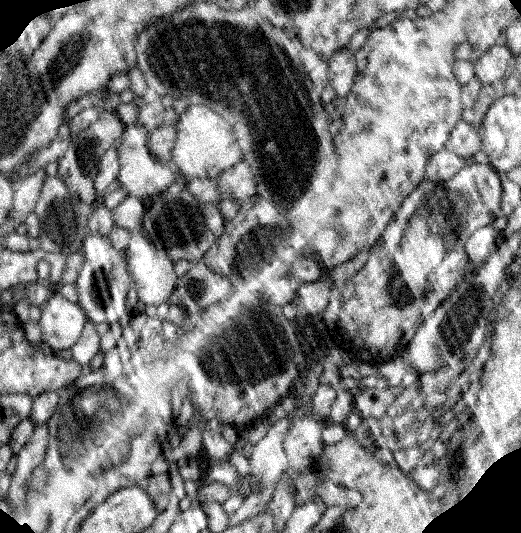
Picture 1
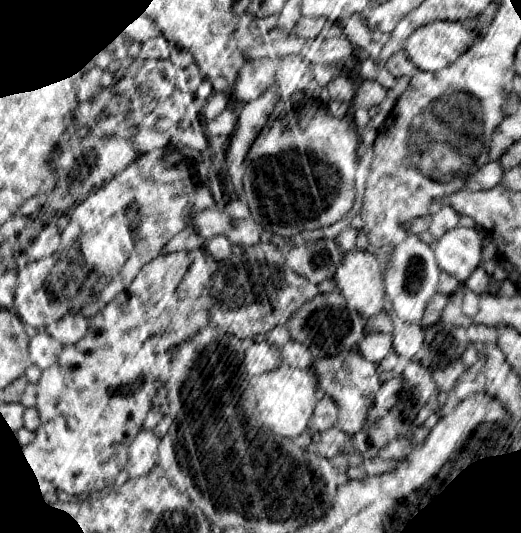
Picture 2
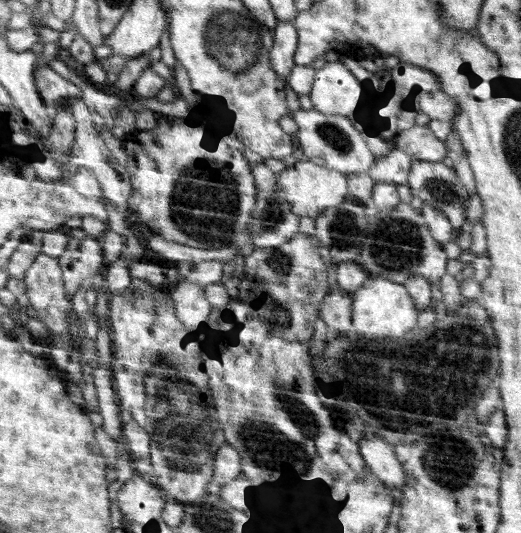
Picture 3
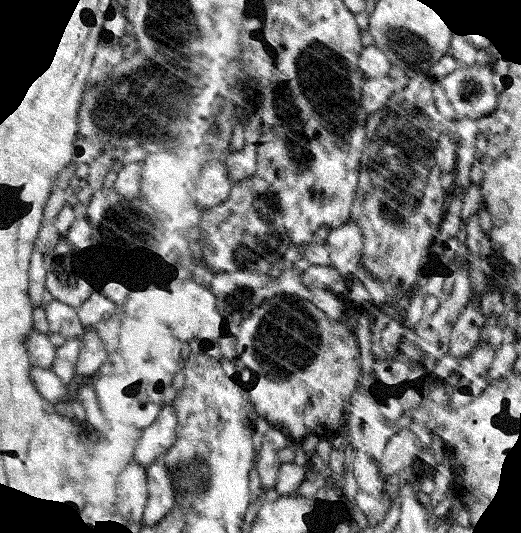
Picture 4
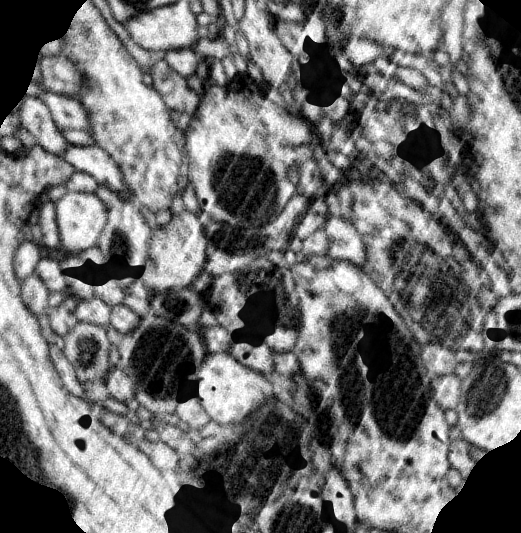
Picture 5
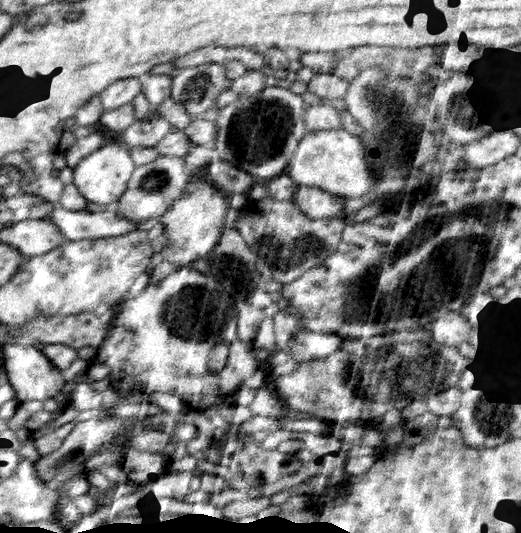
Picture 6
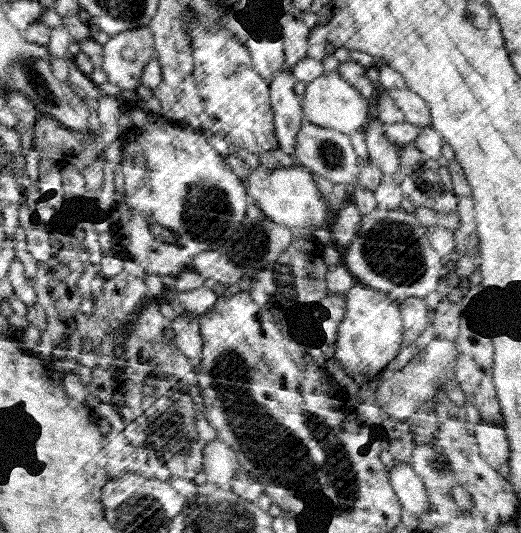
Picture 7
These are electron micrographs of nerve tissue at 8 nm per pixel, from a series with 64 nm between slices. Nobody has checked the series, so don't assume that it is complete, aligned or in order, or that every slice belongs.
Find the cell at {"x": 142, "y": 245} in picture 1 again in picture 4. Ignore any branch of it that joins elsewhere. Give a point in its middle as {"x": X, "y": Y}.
{"x": 186, "y": 307}

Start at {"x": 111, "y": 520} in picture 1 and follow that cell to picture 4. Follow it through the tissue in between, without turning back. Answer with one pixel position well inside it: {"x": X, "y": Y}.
{"x": 281, "y": 521}

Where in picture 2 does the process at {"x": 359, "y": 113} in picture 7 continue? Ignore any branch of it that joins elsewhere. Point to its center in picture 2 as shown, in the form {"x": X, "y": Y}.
{"x": 459, "y": 253}

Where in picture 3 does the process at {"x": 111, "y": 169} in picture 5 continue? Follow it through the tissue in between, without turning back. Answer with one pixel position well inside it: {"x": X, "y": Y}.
{"x": 286, "y": 41}

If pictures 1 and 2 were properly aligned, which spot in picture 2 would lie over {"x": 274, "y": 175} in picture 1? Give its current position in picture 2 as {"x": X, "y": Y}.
{"x": 226, "y": 359}

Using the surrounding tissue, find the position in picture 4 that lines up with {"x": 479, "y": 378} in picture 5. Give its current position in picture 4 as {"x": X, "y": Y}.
{"x": 406, "y": 60}

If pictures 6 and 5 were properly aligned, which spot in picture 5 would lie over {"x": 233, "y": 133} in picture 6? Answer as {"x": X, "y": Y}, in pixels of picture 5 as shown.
{"x": 146, "y": 341}

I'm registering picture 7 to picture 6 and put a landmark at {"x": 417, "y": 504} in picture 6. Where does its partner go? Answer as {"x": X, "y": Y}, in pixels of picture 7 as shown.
{"x": 42, "y": 448}

